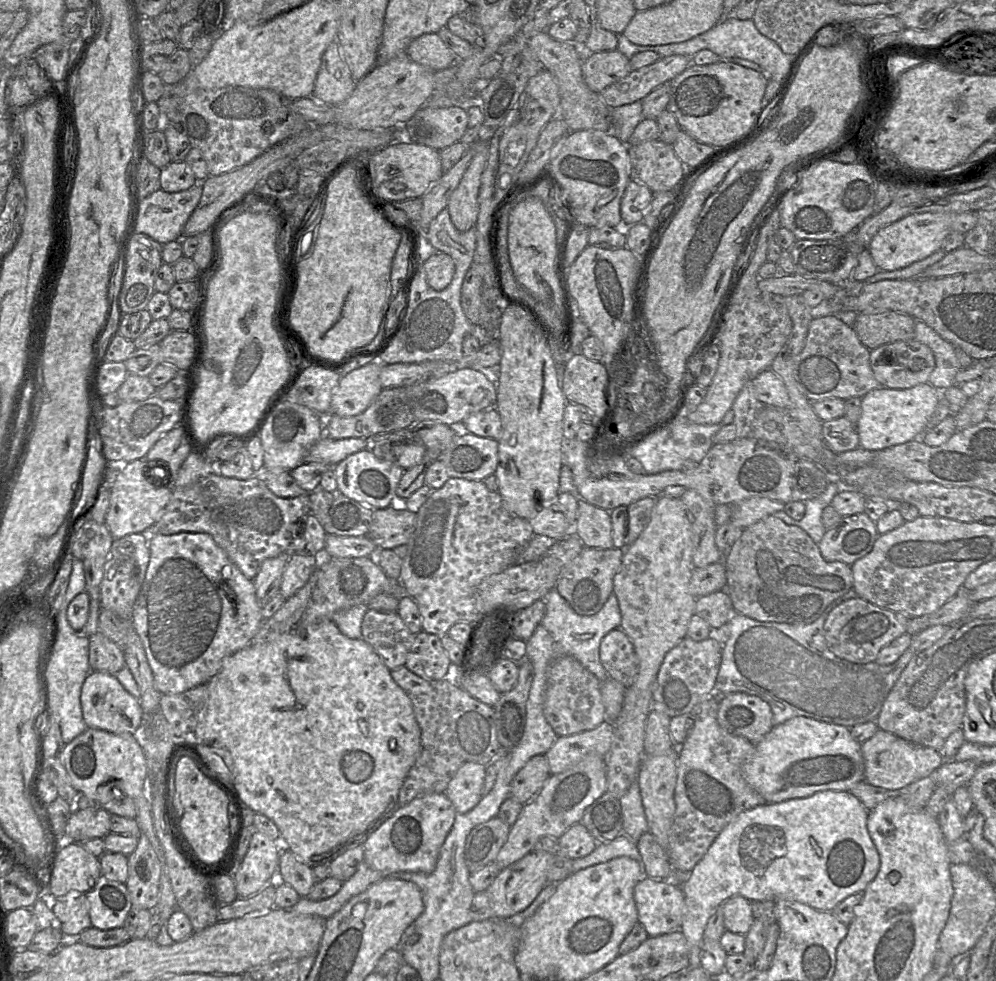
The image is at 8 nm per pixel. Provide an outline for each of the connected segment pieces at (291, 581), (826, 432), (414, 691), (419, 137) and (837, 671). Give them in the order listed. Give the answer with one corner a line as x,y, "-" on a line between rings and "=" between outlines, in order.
290,554
282,574
279,592
288,599
302,588
317,568
315,555
=
844,416
823,422
822,434
825,445
836,454
855,450
859,447
856,426
=
405,666
390,673
410,698
421,729
421,751
399,790
400,805
425,794
445,793
462,764
477,762
488,765
502,753
497,738
494,707
472,697
450,674
441,680
427,680
=
422,106
405,123
409,140
441,151
459,141
468,128
467,110
=
850,589
842,597
830,603
822,615
810,624
760,622
740,613
734,613
729,621
730,637
722,649
715,688
722,694
746,693
761,698
771,707
773,725
782,724
797,716
849,729
865,722
876,722
886,697
916,652
908,648
895,663
889,665
879,665
875,662
855,664
836,657
828,649
824,637
824,624
835,607
853,598
858,596

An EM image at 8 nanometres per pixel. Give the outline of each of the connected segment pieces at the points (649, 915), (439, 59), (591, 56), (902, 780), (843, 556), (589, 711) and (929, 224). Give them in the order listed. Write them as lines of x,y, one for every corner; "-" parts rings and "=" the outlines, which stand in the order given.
643,876
634,887
633,897
638,912
638,922
645,927
648,936
680,930
684,914
684,893
681,885
672,880
657,880
=
425,33
413,39
407,47
407,55
434,72
456,63
455,53
446,46
438,33
=
618,50
588,53
582,62
583,79
596,93
624,78
630,71
629,59
=
880,729
869,740
861,744
861,753
865,767
864,781
890,793
898,793
915,781
931,775
944,763
937,750
913,744
=
862,512
842,517
838,525
827,529
818,548
826,561
851,566
872,550
878,536
875,522
=
571,656
554,659
547,668
544,716
558,736
568,736
596,728
606,719
601,698
601,682
=
978,211
909,214
880,229
872,238
868,250
879,270
901,269
941,249
942,241
950,232
965,234
975,227
977,221

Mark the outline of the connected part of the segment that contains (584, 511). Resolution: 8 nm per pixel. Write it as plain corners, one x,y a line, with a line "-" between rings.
580,499
578,502
576,536
584,544
584,547
612,548
610,512

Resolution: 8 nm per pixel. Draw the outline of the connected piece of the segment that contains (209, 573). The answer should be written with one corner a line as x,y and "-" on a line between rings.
148,534
149,563
131,622
140,637
156,689
176,694
205,684
223,661
247,647
264,619
254,581
248,579
211,535

